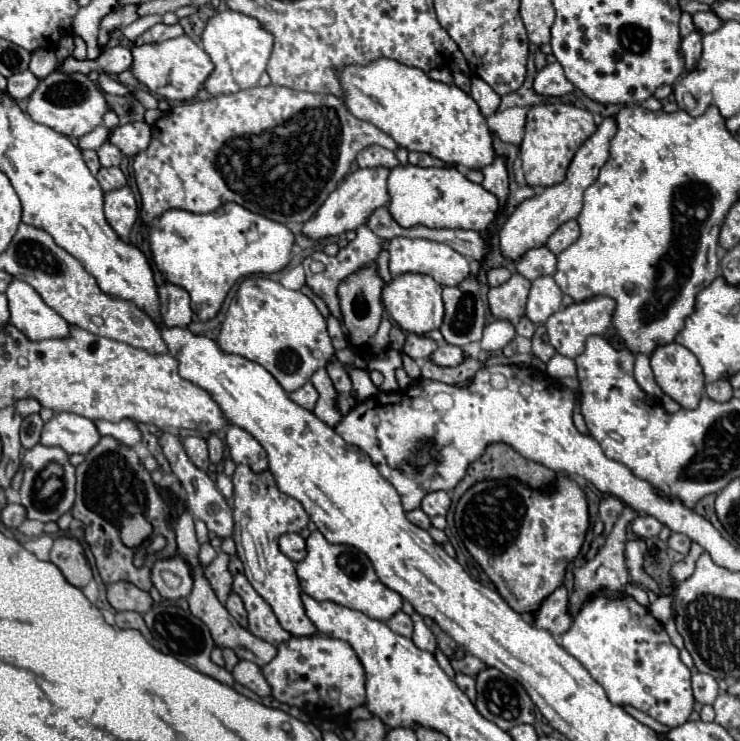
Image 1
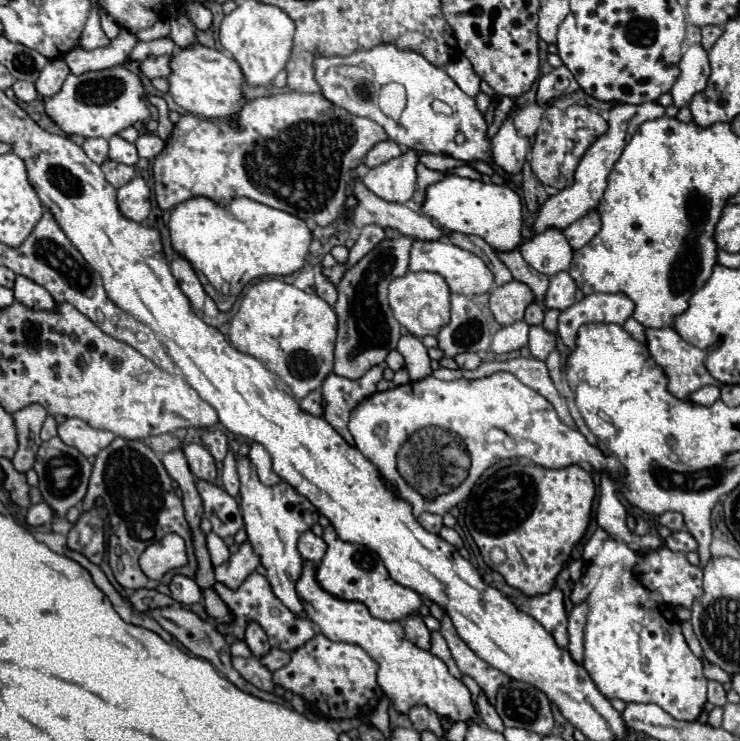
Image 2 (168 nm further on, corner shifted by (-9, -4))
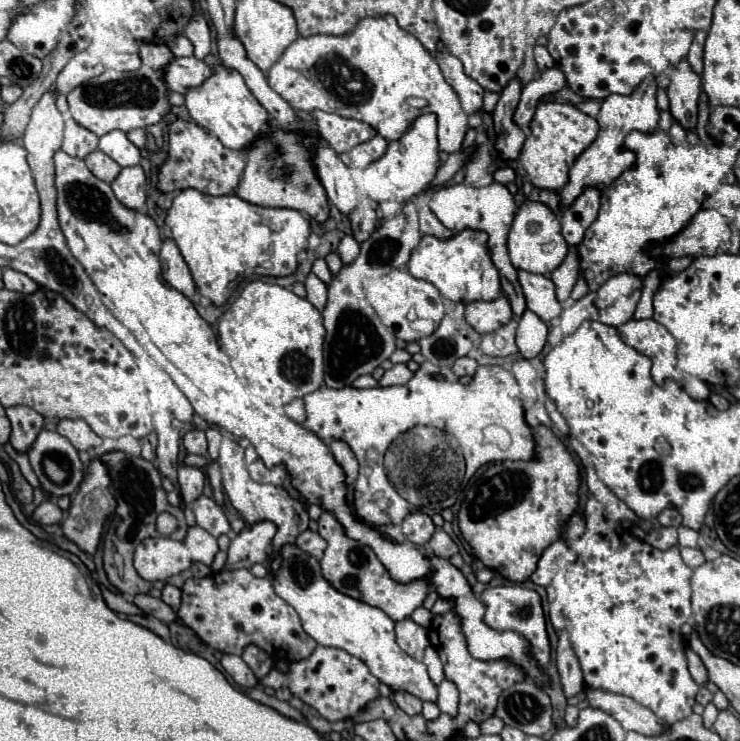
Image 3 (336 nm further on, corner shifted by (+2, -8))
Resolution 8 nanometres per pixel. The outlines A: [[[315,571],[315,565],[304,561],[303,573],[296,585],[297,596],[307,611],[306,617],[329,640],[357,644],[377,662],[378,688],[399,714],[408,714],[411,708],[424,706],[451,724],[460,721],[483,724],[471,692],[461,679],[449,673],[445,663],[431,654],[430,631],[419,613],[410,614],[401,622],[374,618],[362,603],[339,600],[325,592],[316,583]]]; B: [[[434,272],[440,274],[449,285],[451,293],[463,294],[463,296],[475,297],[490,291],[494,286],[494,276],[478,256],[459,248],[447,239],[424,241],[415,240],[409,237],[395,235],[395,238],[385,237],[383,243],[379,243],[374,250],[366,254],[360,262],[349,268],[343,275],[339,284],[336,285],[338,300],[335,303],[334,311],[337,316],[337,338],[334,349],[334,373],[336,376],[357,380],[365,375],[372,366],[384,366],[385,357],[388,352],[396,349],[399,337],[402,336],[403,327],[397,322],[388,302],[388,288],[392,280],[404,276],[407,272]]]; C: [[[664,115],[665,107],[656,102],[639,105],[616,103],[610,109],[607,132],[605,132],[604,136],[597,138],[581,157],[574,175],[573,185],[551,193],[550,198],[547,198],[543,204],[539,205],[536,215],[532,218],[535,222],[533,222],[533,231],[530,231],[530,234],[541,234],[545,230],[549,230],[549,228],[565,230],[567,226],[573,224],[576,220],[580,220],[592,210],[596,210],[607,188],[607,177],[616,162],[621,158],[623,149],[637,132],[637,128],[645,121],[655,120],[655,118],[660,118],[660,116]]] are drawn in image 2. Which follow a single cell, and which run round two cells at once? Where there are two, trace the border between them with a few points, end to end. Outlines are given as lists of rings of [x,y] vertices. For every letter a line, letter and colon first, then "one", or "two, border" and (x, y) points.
A: two, border (401, 622), (404, 636), (418, 647), (429, 651)
B: two, border (413, 239), (409, 249), (408, 270)
C: one

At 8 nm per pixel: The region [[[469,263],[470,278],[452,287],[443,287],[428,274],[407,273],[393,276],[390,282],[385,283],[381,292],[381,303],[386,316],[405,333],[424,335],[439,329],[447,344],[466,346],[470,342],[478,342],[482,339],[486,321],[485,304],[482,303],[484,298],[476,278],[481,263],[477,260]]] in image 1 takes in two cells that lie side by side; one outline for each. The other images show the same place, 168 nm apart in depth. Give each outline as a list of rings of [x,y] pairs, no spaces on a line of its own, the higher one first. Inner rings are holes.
[[[469,261],[470,278],[452,287],[443,287],[442,301],[444,301],[444,318],[440,325],[440,332],[447,344],[466,346],[470,342],[482,339],[484,321],[486,321],[485,304],[477,281],[476,274],[480,269],[480,262]]]
[[[407,273],[393,276],[385,283],[381,292],[381,303],[386,316],[392,323],[398,325],[405,333],[424,335],[435,329],[440,329],[445,308],[442,301],[443,286],[435,282],[431,276],[422,273]]]

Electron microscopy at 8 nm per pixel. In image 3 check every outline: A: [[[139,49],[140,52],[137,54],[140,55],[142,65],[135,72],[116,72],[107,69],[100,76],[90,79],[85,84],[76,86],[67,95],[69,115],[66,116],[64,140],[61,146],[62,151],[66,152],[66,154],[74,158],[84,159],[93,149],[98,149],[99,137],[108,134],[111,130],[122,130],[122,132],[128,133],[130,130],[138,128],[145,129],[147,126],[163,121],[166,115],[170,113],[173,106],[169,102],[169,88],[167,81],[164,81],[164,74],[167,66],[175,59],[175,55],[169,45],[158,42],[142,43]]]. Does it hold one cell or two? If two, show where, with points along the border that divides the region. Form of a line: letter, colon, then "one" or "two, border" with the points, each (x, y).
A: two, border (69, 115), (84, 127), (99, 136)

